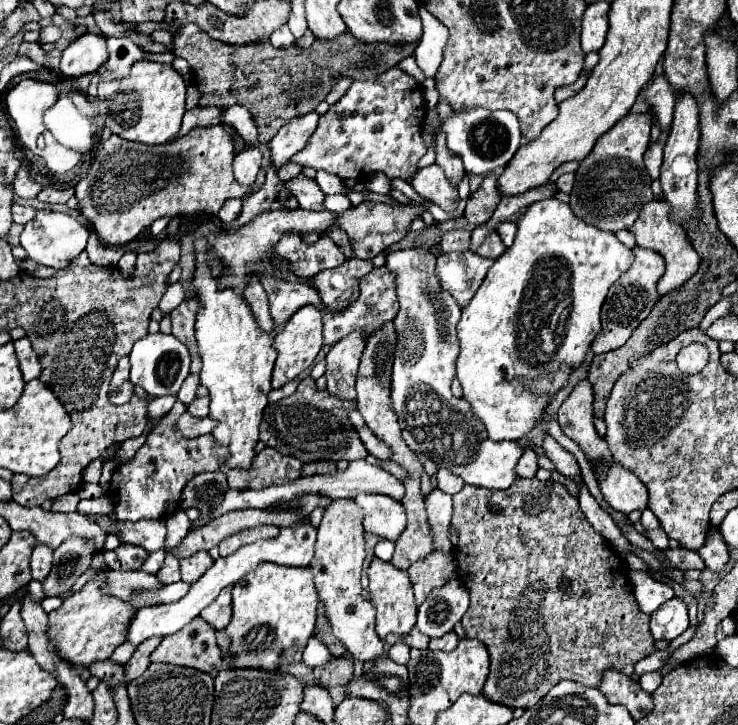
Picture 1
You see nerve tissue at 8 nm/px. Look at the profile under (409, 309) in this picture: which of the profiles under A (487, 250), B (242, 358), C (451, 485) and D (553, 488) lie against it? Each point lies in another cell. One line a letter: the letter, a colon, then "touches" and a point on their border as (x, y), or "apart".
A: apart
B: apart
C: touches (453, 473)
D: touches (491, 488)

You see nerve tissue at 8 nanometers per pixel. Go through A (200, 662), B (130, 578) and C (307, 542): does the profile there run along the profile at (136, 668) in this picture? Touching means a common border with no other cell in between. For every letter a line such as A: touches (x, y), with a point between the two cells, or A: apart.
A: touches (153, 650)
B: apart
C: touches (148, 639)

